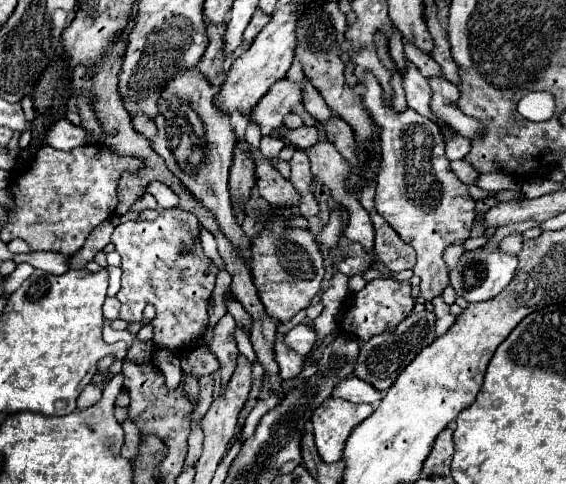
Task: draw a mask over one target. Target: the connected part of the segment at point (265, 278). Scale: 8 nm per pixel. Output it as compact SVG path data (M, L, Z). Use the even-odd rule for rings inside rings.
M280 209L280 215L272 217L264 225L264 231L252 241L250 269L254 285L258 289L260 301L266 307L266 313L276 323L286 323L298 311L306 309L312 297L320 291L320 283L324 277L324 259L320 253L320 245L314 241L314 235L308 229L284 227L284 219L290 213L290 209Z

